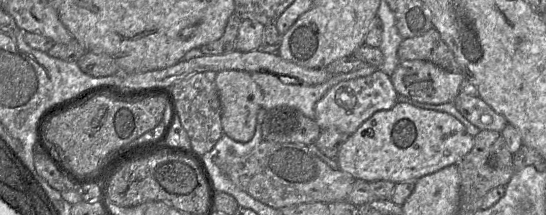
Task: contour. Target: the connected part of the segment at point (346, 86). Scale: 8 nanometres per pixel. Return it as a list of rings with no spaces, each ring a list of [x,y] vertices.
[[[379,69],[370,76],[343,81],[333,86],[316,103],[314,120],[322,130],[336,129],[352,135],[376,112],[392,109],[397,103],[398,95],[391,76]]]

